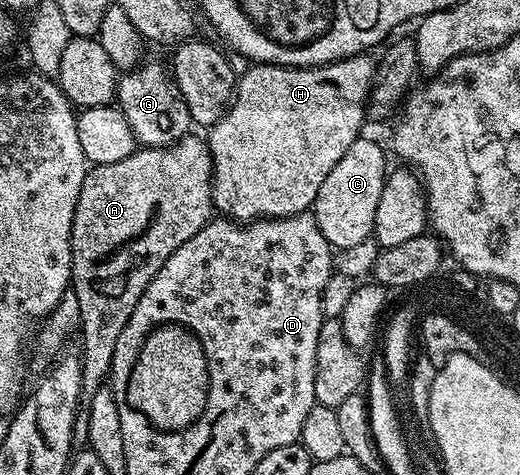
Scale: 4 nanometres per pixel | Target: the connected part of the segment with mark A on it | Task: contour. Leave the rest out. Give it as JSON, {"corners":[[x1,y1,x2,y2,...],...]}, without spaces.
{"corners":[[195,134,184,136,175,144,170,144,166,148,150,148,147,146,137,147,122,162,110,162,109,164,98,164,89,167,86,178,82,182,82,194,78,194,78,206,74,210,74,226,72,227,72,283,70,285,71,295,78,298,78,310,80,311,80,322,78,325,78,337,80,344,84,349,79,349,78,355,82,361,82,390,80,391,80,407,76,409,74,426,72,427,72,438,77,445,84,446,88,443,90,434,90,422,92,421,92,412,89,410,90,402,100,393,100,389,105,387,106,381,112,374,112,359,114,358,114,346,118,346,118,337,122,335,122,330,126,330,126,322,130,322,130,314,134,314,134,306,138,306,138,298,146,294,146,286,162,270,166,258,182,246,182,242,190,242,202,226,206,226,209,220,213,219,214,205,212,203,212,155,208,149,207,139,200,140]]}

